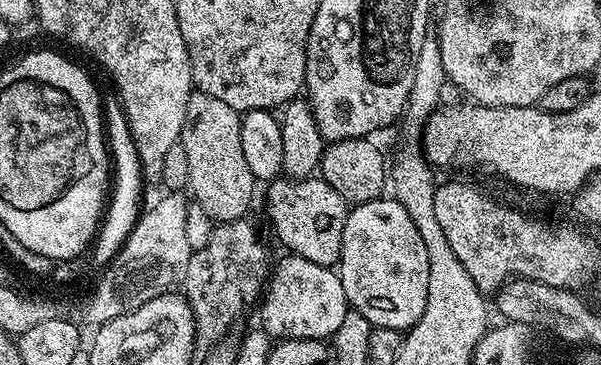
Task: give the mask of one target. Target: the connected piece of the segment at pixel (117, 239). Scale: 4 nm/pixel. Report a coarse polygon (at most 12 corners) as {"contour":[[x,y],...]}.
{"contour":[[116,94],[103,99],[111,192],[92,248],[118,255],[143,209],[145,178]]}

